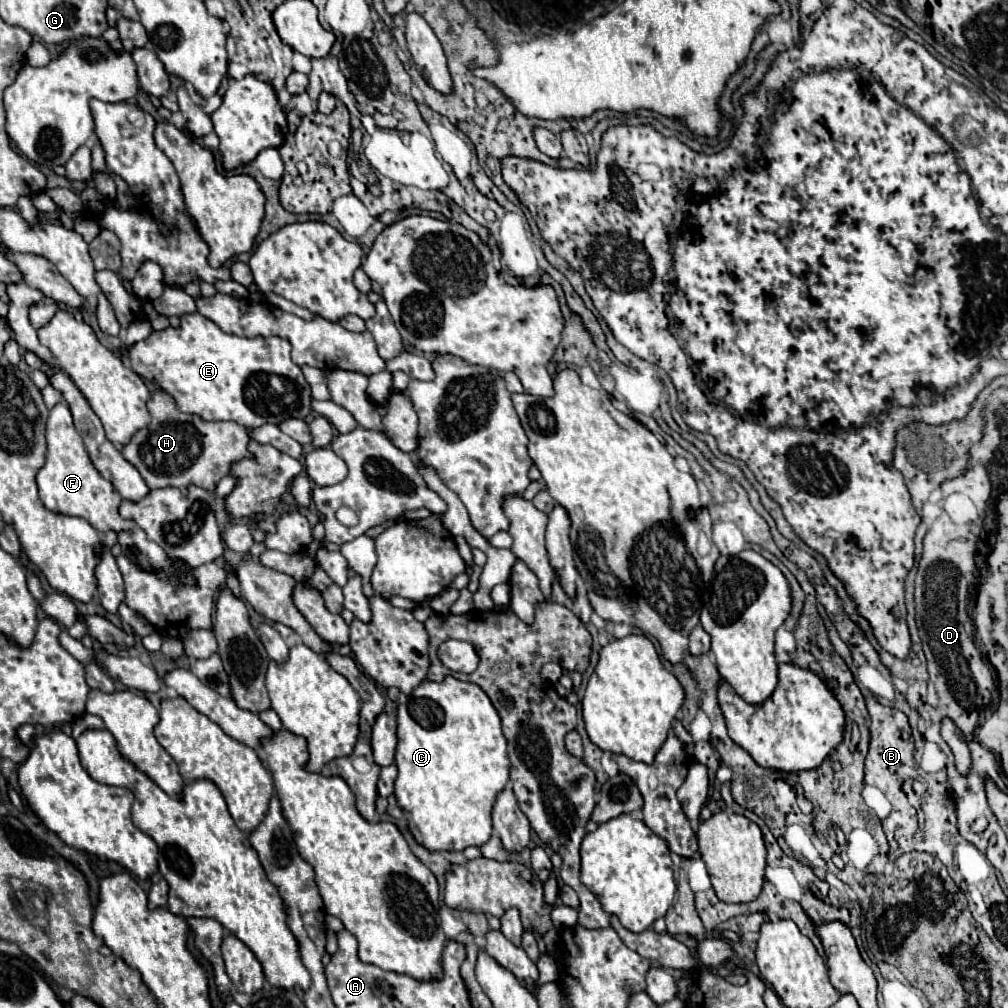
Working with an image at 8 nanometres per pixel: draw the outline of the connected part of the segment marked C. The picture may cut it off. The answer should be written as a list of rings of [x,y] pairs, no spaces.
[[[446,677],[442,683],[434,683],[434,681],[422,681],[416,691],[412,691],[408,695],[406,701],[400,701],[398,705],[398,713],[396,713],[396,719],[398,719],[398,747],[396,747],[396,767],[398,767],[398,777],[396,777],[396,789],[394,789],[394,795],[396,795],[396,803],[398,807],[406,813],[408,817],[408,829],[410,833],[414,835],[414,839],[424,845],[426,849],[430,851],[462,851],[470,845],[476,845],[476,847],[482,847],[490,835],[492,835],[492,805],[496,801],[496,795],[506,787],[508,783],[508,767],[510,767],[510,761],[508,761],[508,755],[506,755],[506,737],[502,733],[502,727],[500,727],[500,717],[494,709],[494,705],[490,703],[488,695],[476,685],[476,683],[466,683],[466,681],[458,681],[454,677]]]

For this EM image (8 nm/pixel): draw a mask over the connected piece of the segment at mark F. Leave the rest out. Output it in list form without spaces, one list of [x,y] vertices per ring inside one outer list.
[[[58,403],[56,407],[50,409],[50,417],[46,421],[46,441],[48,441],[46,465],[40,469],[40,473],[36,477],[38,489],[40,489],[40,501],[44,503],[44,507],[54,513],[60,513],[60,515],[82,517],[96,531],[102,531],[102,533],[106,533],[106,531],[130,533],[134,529],[134,523],[122,519],[118,513],[122,497],[112,487],[112,483],[106,481],[94,469],[94,465],[84,449],[82,437],[74,429],[72,413],[66,403]]]

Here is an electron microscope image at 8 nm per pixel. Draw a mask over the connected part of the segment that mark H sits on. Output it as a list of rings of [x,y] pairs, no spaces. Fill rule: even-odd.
[[[160,389],[154,391],[152,399],[148,401],[148,411],[152,415],[150,425],[132,437],[132,441],[122,449],[122,455],[138,469],[150,489],[178,487],[180,491],[186,491],[186,487],[192,483],[212,493],[218,481],[230,475],[230,467],[234,463],[254,459],[254,455],[248,451],[248,429],[240,427],[238,423],[206,423],[196,415],[186,415],[178,411],[174,399]]]

